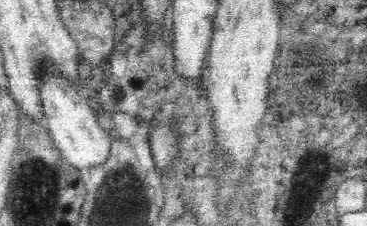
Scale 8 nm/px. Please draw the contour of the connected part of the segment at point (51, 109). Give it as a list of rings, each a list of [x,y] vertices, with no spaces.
[[[52,73],[42,81],[44,84],[40,88],[40,95],[44,105],[44,126],[49,130],[52,136],[51,143],[59,150],[63,161],[85,175],[92,168],[106,164],[106,160],[110,158],[112,140],[108,132],[100,127],[97,121],[98,113],[86,103],[79,86],[73,86],[67,80],[56,78]]]

